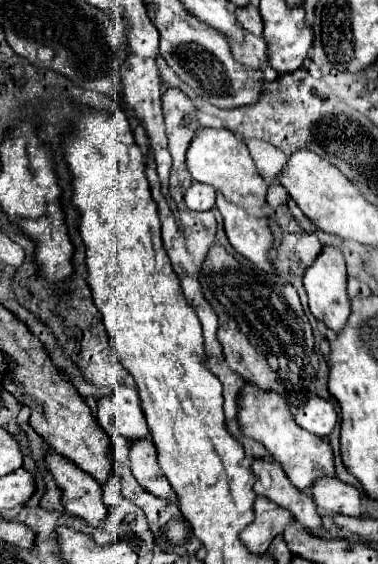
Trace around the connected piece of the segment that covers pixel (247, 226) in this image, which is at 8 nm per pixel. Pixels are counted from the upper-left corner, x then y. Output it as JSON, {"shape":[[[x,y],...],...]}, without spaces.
{"shape":[[[200,128],[188,148],[186,162],[188,172],[196,182],[204,182],[216,188],[216,206],[224,218],[224,230],[232,248],[252,264],[256,264],[260,270],[276,274],[274,264],[270,272],[270,250],[274,236],[268,226],[268,216],[262,212],[262,208],[266,206],[268,184],[256,170],[256,164],[244,140],[240,140],[226,128]]]}

